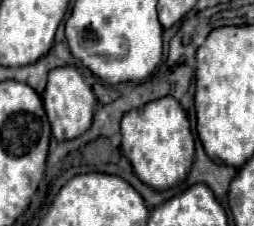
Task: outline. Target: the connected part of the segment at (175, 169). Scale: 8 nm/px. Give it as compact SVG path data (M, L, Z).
M167 95L125 113L121 121L121 135L123 155L131 161L137 177L149 187L169 189L187 177L195 157L195 139L189 117L175 97Z

